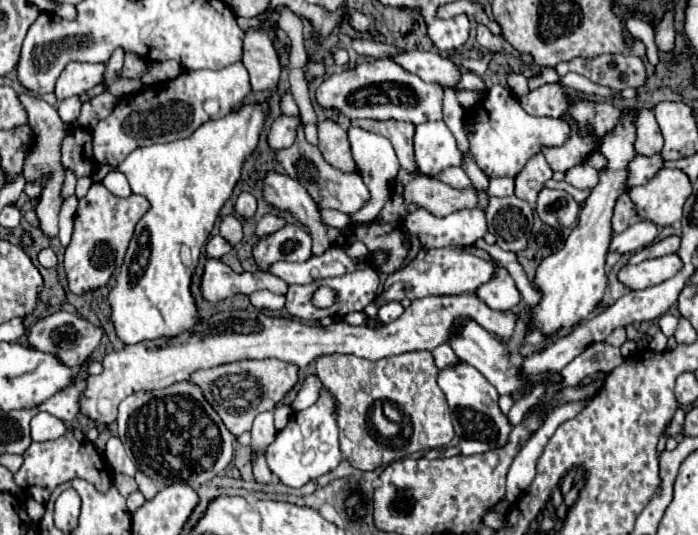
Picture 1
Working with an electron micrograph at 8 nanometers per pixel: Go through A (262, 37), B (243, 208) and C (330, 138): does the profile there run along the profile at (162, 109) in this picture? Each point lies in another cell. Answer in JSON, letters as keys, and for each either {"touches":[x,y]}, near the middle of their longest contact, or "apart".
{"A":{"touches":[248,73]},"B":"apart","C":"apart"}

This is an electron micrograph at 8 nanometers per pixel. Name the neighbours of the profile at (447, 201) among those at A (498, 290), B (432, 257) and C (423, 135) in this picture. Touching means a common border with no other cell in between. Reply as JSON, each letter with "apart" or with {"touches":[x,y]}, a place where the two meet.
{"A":"apart","B":"apart","C":{"touches":[425,175]}}

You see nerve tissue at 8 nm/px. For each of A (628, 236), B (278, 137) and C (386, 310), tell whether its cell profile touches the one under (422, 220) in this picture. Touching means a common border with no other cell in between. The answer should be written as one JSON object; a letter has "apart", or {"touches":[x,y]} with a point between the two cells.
{"A":"apart","B":"apart","C":"apart"}

